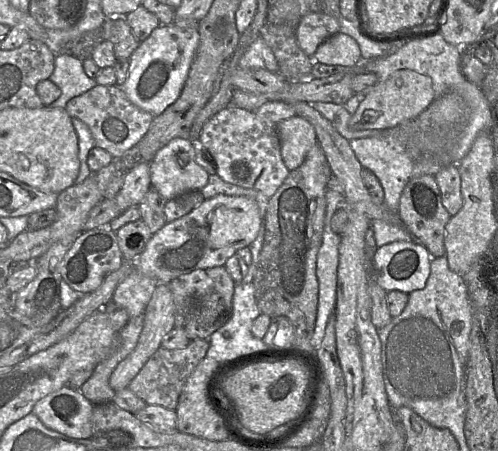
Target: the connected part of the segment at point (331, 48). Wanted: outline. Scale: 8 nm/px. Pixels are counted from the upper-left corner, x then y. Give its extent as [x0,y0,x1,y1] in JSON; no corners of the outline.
[312,32,361,66]

